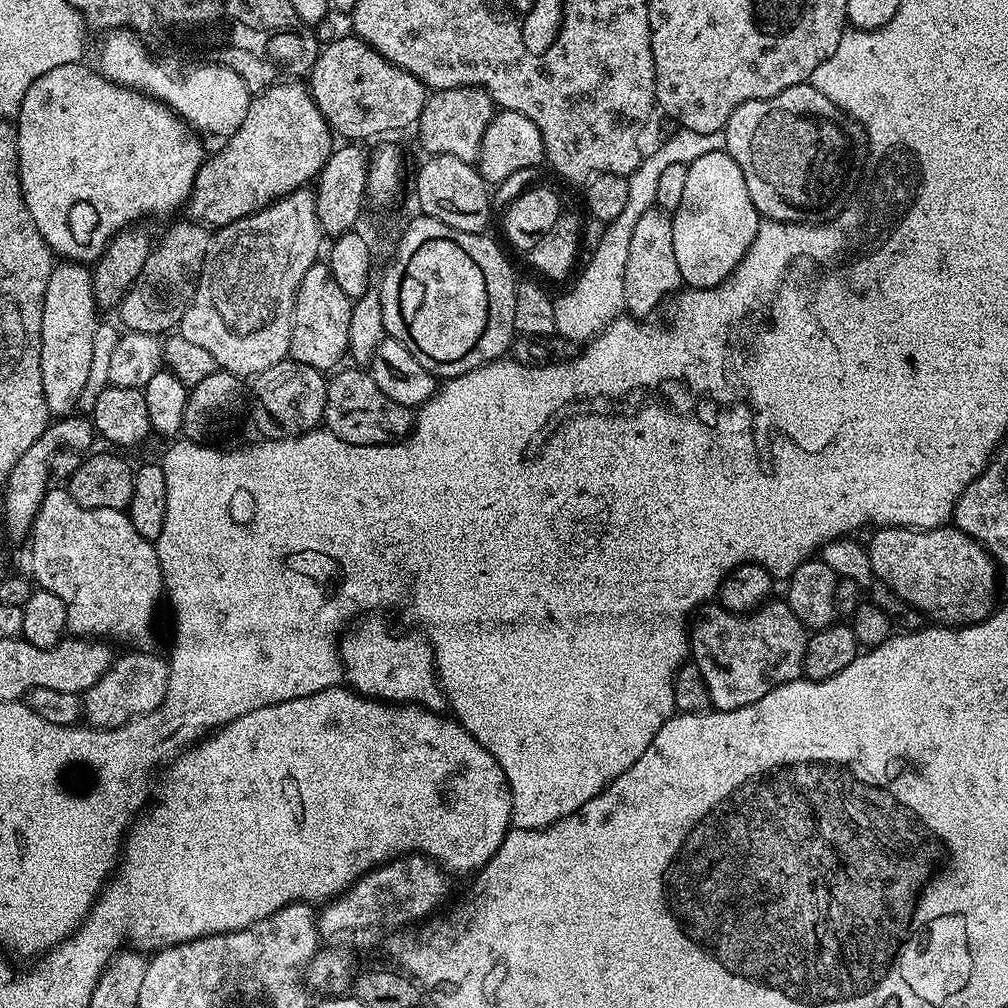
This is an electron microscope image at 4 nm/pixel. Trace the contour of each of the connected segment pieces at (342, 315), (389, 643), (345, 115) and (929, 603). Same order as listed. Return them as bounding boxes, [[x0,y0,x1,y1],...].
[[288,263,353,373],[339,615,446,710],[306,34,424,142],[866,526,998,626]]

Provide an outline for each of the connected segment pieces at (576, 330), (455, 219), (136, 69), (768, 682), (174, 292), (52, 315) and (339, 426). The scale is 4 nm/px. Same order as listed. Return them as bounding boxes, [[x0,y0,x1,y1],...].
[[553,128,724,342],[416,156,490,233],[98,29,252,138],[690,599,810,709],[118,223,210,334],[40,262,98,374],[324,370,414,445]]

